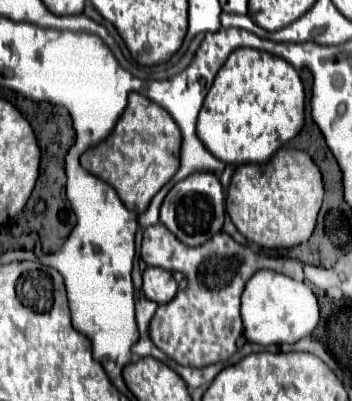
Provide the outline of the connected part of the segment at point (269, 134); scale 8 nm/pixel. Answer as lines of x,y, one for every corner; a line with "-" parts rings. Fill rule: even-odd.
236,49
220,67
198,115
196,133
224,163
266,163
304,125
304,87
290,63
258,49

